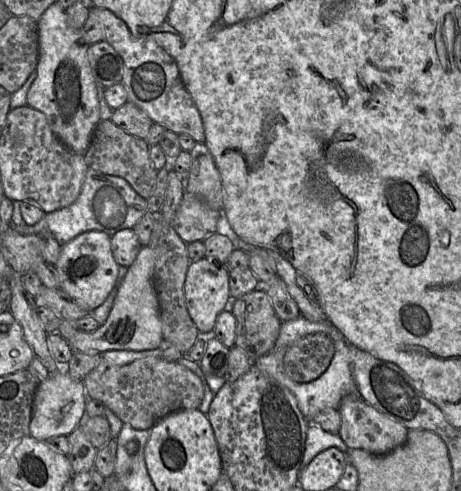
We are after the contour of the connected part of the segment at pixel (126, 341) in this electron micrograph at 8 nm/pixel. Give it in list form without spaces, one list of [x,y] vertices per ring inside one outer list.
[[[142,246],[133,264],[128,267],[105,323],[94,332],[79,331],[67,342],[73,352],[101,354],[110,350],[153,350],[160,346],[163,339],[153,250],[150,246]]]

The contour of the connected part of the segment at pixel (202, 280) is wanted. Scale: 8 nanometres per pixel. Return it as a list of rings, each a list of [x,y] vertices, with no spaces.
[[[206,258],[191,261],[184,295],[188,313],[200,334],[211,335],[217,316],[231,301],[229,271]]]

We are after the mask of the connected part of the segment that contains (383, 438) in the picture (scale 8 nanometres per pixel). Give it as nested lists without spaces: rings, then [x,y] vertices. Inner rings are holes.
[[[357,389],[356,393],[347,394],[341,399],[338,411],[341,416],[338,434],[349,449],[363,449],[372,454],[384,455],[403,445],[407,440],[408,429],[365,402]]]

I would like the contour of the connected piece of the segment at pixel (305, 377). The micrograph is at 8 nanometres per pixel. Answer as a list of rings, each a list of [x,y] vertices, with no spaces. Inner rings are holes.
[[[326,333],[303,336],[288,346],[284,356],[285,372],[297,383],[312,382],[325,372],[334,354],[334,341]]]

